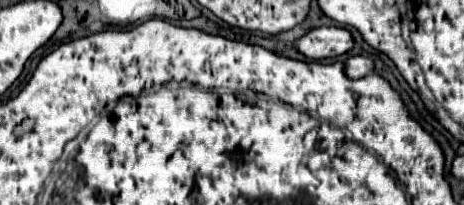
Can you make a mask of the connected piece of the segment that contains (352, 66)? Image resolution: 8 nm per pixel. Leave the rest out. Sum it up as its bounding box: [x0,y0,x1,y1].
[344,56,374,78]

